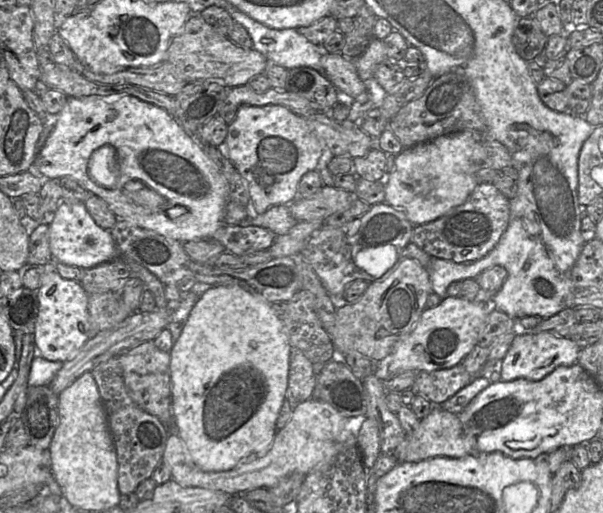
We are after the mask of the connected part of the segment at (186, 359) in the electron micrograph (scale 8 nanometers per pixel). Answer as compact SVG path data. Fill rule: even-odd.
M239 285L211 286L203 292L193 306L178 340L170 351L171 395L173 428L184 441L193 462L203 471L228 471L241 463L252 461L267 452L275 438L276 422L286 398L288 388L291 345L281 318L265 303L264 298L255 298Z

